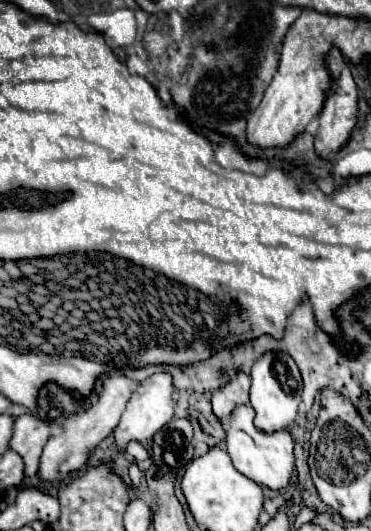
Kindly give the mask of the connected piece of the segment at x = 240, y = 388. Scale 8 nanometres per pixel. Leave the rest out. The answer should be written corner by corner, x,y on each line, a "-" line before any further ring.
237,372
225,388
221,388
213,394
213,414
221,422
225,422
225,418
231,418
231,414
237,406
249,402
249,398
247,398
249,384
251,384
251,378
243,372

